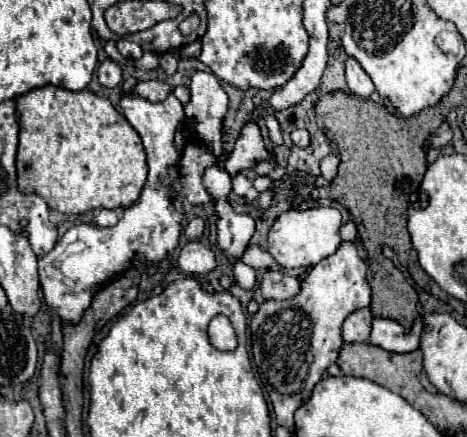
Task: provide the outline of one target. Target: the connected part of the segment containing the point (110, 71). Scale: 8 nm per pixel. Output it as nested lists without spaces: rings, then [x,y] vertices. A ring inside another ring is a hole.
[[[106,59],[104,63],[100,63],[96,75],[98,75],[98,81],[108,89],[114,89],[122,83],[122,69],[112,59]]]

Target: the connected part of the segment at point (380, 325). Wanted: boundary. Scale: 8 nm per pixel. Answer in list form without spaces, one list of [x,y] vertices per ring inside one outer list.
[[[422,316],[415,319],[412,329],[404,329],[398,321],[392,319],[374,319],[370,343],[392,353],[410,353],[418,349],[423,329]]]

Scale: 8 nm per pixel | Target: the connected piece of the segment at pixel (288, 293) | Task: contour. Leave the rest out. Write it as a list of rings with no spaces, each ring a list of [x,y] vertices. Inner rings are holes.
[[[266,271],[260,281],[262,297],[276,299],[276,301],[290,299],[290,297],[298,295],[298,287],[300,287],[300,279],[280,273],[280,271]]]

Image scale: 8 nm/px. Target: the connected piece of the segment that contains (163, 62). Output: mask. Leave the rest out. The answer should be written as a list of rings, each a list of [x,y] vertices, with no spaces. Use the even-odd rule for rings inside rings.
[[[169,52],[160,56],[160,67],[167,75],[173,75],[177,70],[178,60]]]

